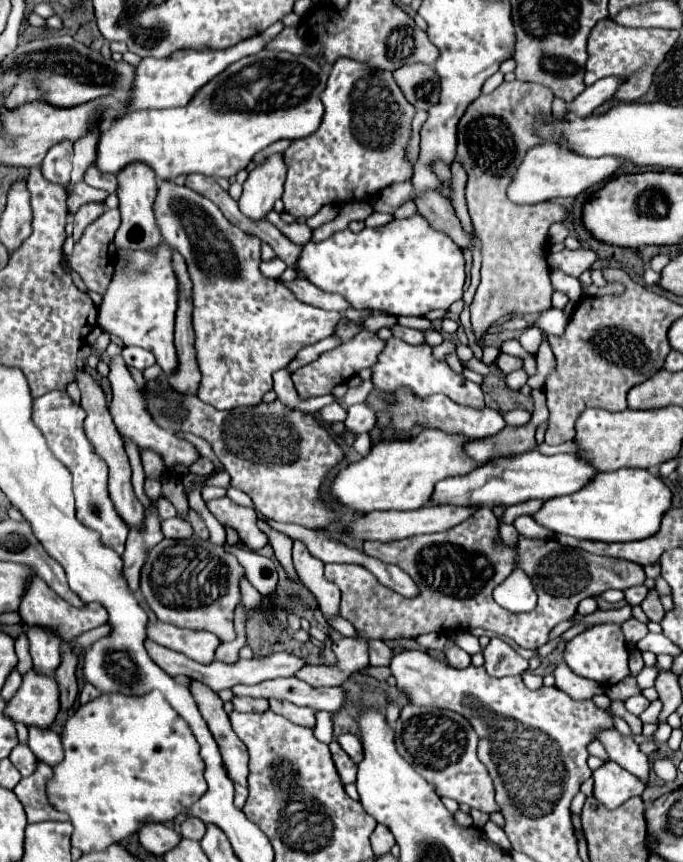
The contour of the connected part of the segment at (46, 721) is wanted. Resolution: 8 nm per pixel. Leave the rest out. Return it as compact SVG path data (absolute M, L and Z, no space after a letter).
M35 669L23 675L23 685L19 695L13 697L5 707L5 715L13 723L23 723L25 727L45 729L55 721L59 713L59 687L53 677L37 677Z

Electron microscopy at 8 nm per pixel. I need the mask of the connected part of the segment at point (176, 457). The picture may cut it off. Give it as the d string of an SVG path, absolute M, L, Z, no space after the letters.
M121 355L113 357L109 367L111 367L109 381L111 381L111 387L113 387L113 401L111 401L109 411L111 411L111 415L113 415L113 421L115 421L115 427L119 429L119 433L121 433L123 437L133 439L133 441L139 445L139 449L145 449L145 447L147 447L147 449L153 449L153 451L161 453L167 467L171 467L171 465L175 465L175 463L183 463L183 465L189 467L193 461L197 461L197 459L199 459L199 451L197 451L189 441L177 439L171 431L161 429L161 427L153 421L153 417L151 417L149 411L147 411L145 397L143 397L143 393L139 391L135 379L131 377L129 369L125 367L123 357L121 357Z

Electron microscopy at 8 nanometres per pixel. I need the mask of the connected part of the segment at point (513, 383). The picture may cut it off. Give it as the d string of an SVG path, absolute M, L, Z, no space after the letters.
M522 369L508 374L506 376L506 383L511 389L518 391L522 386L526 384L527 379L528 375Z

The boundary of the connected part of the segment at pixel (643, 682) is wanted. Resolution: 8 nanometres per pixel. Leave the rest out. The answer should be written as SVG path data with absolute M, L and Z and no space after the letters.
M655 665L653 667L643 667L643 671L637 675L637 683L639 683L641 689L653 687L655 679L657 679L657 667Z

